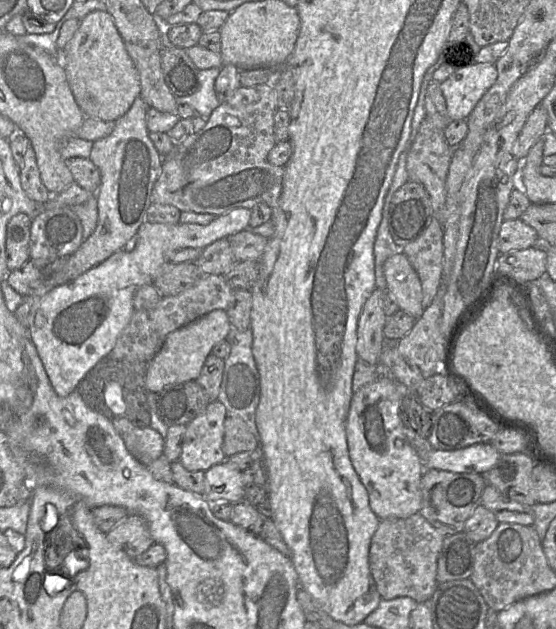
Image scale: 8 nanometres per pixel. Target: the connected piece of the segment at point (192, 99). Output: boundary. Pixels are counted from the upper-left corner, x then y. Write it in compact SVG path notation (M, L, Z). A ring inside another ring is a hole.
M219 68L199 70L198 90L192 95L177 97L176 102L191 106L195 110L196 115L200 115L203 119L208 120L213 110L221 102L215 91L215 81L219 73Z

